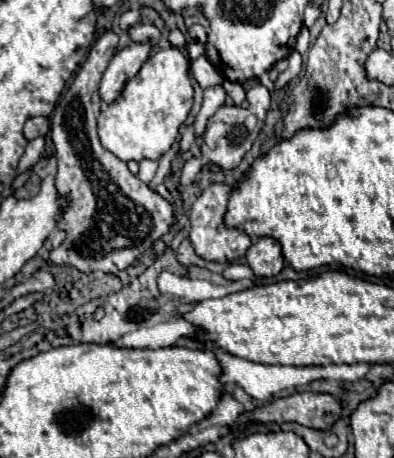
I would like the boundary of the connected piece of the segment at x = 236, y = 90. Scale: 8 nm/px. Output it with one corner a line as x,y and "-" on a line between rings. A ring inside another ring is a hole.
224,81
224,89
226,89
226,93
232,97
232,101
234,101
234,105
242,105
242,101
244,101
244,89
242,89
242,85
238,85
238,83
230,83
230,81

